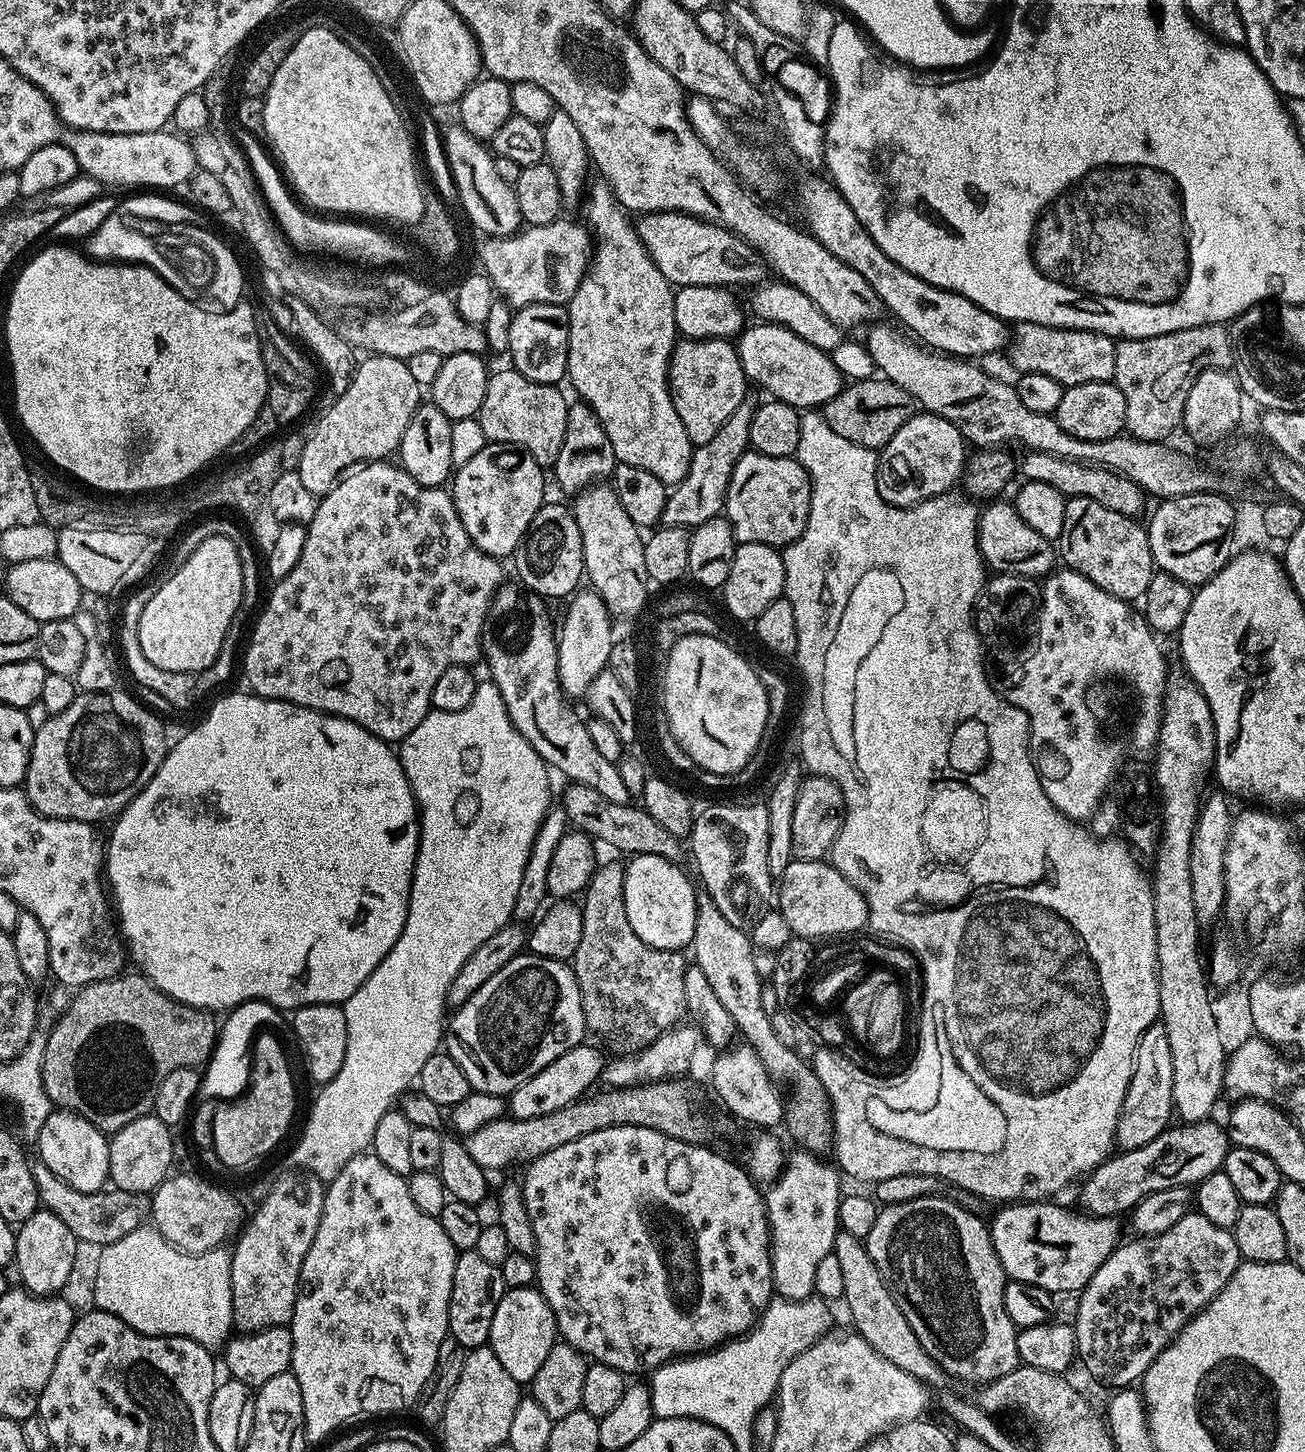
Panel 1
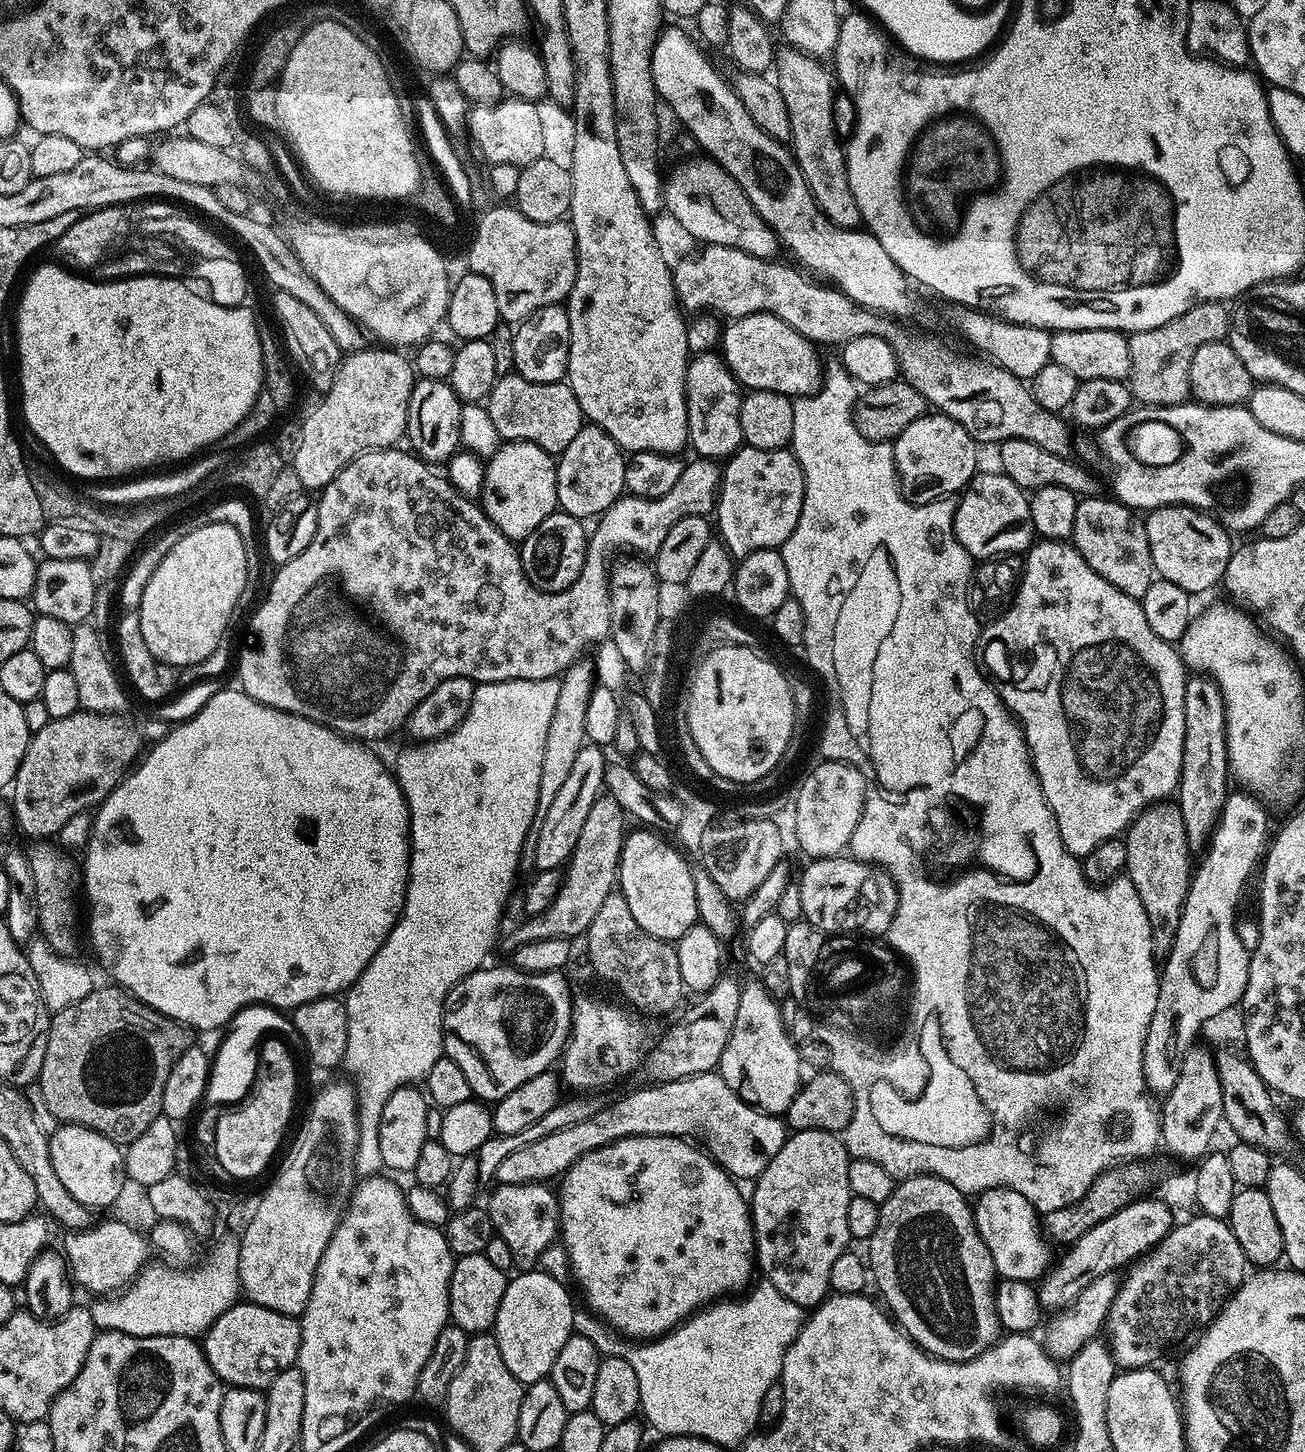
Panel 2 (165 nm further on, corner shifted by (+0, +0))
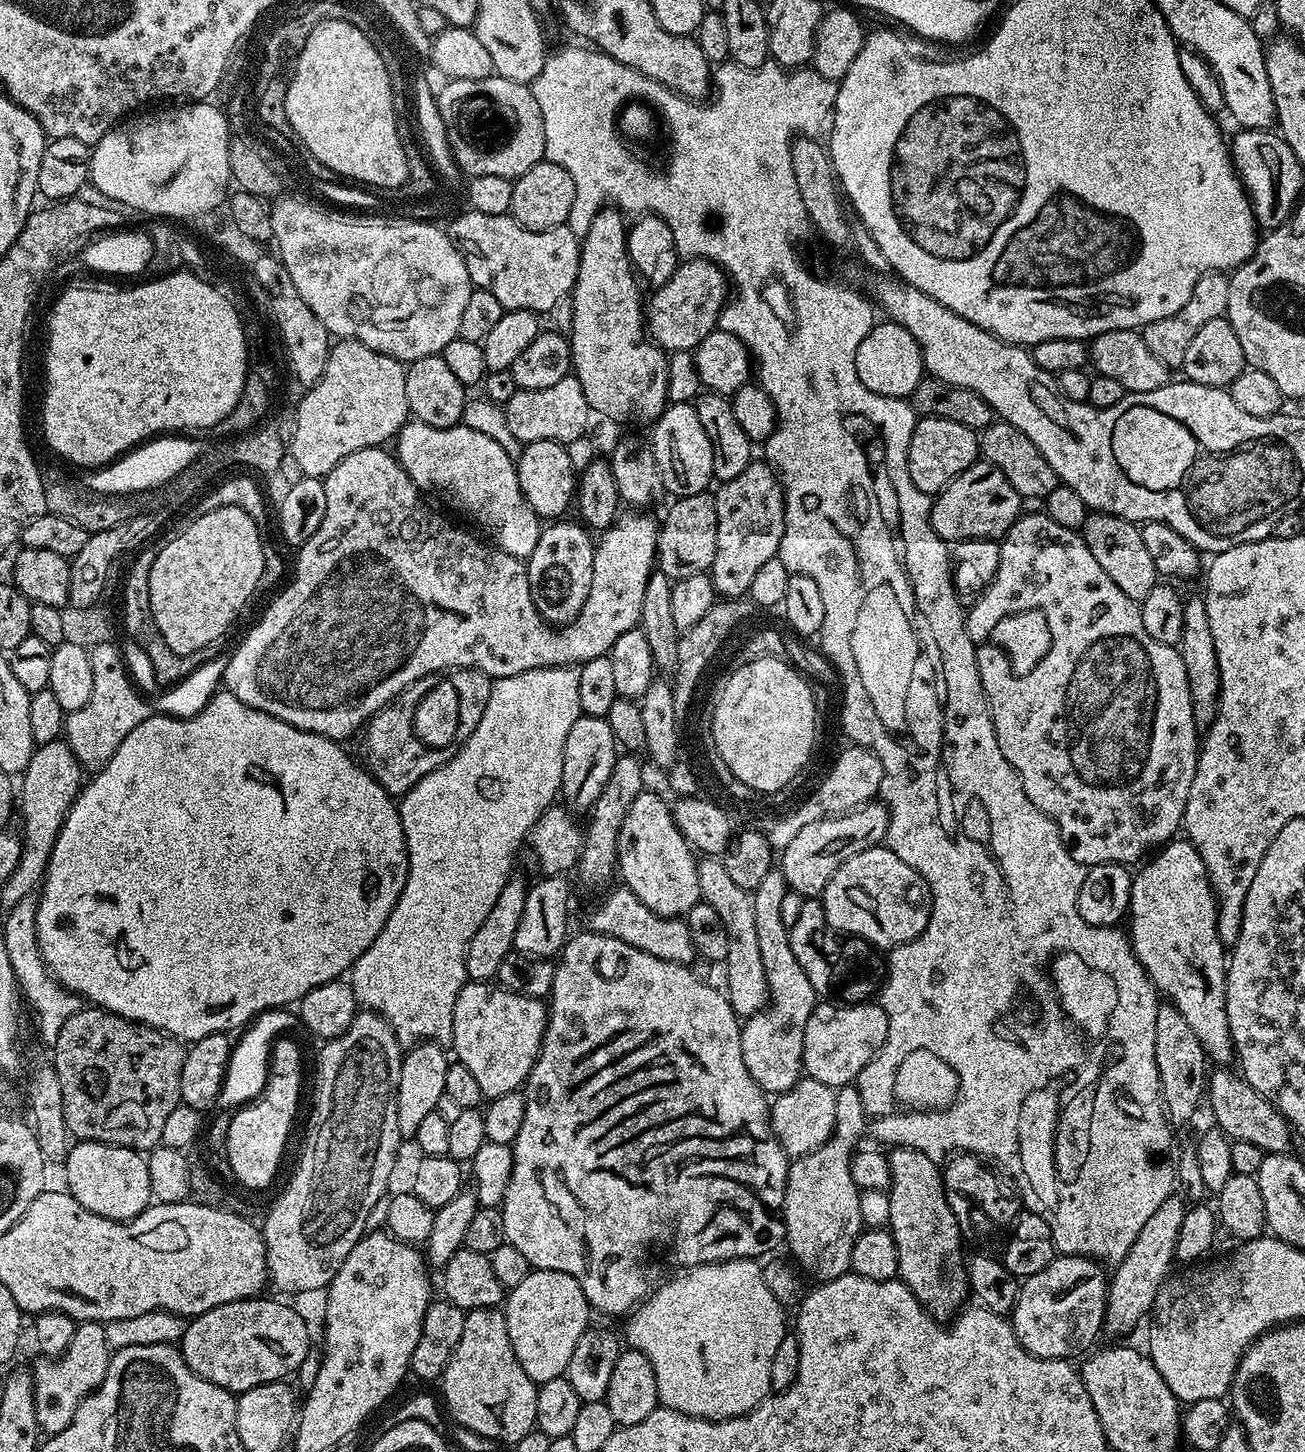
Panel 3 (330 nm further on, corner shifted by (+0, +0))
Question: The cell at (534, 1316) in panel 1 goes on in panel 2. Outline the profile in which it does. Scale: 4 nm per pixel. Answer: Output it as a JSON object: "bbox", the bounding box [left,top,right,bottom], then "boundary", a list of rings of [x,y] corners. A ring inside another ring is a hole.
{"bbox":[494,1272,576,1386],"boundary":[[[524,1272],[515,1276],[509,1279],[506,1294],[502,1294],[494,1335],[510,1374],[527,1386],[551,1373],[554,1358],[558,1358],[562,1346],[566,1346],[568,1339],[574,1335],[572,1323],[576,1320],[576,1312],[572,1309],[571,1294],[554,1277],[544,1272]]]}

